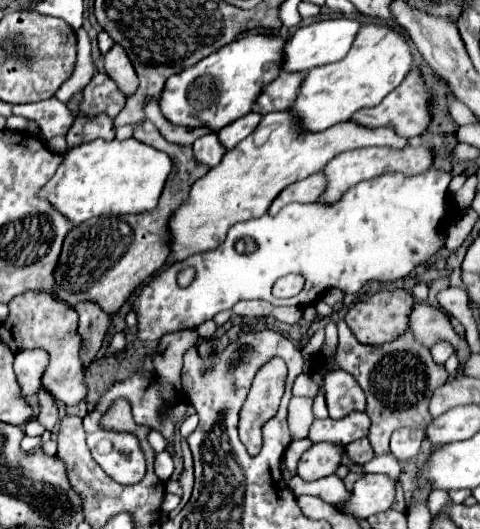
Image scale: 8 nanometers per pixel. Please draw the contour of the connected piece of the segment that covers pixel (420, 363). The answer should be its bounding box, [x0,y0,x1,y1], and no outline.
[335,320,448,454]

